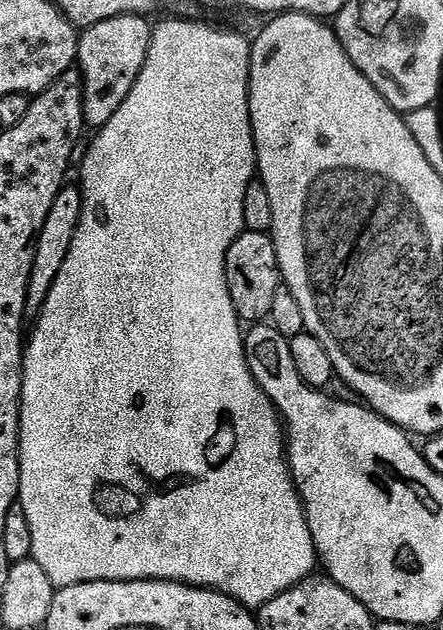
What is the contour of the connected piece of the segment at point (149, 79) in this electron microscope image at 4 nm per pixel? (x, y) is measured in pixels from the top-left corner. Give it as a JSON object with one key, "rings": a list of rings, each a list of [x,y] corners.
{"rings":[[[181,19],[181,20],[182,20],[182,21],[166,21],[166,22],[164,22],[164,23],[163,23],[163,25],[157,25],[157,24],[155,24],[155,25],[154,25],[154,26],[153,26],[153,29],[152,29],[152,32],[151,32],[151,35],[150,35],[150,46],[149,46],[149,47],[148,47],[148,59],[147,59],[147,60],[146,60],[146,62],[145,62],[145,63],[144,63],[144,67],[143,67],[143,68],[142,68],[142,70],[141,70],[141,71],[140,71],[140,75],[139,75],[139,76],[138,76],[138,78],[137,78],[137,79],[136,79],[136,83],[135,83],[135,84],[134,84],[134,86],[133,86],[133,87],[132,87],[132,91],[131,91],[131,92],[130,92],[130,94],[129,94],[129,95],[128,95],[128,99],[124,99],[124,103],[123,103],[123,104],[122,104],[122,106],[121,106],[121,107],[120,107],[120,111],[116,111],[116,115],[112,115],[112,119],[108,119],[108,123],[107,123],[107,124],[106,124],[106,125],[105,125],[105,127],[103,127],[103,128],[102,128],[102,129],[100,129],[100,130],[97,130],[97,132],[95,132],[95,133],[94,133],[94,134],[93,134],[93,136],[94,136],[94,142],[92,142],[92,143],[91,143],[91,145],[90,145],[90,146],[88,146],[88,147],[87,147],[87,149],[86,149],[86,158],[84,158],[84,159],[83,159],[83,161],[82,161],[82,181],[81,181],[81,180],[80,180],[80,188],[81,188],[81,191],[82,191],[82,214],[81,214],[81,215],[80,215],[80,223],[79,223],[79,224],[78,224],[78,226],[77,226],[77,227],[76,227],[76,239],[72,239],[72,248],[70,248],[70,250],[69,250],[69,251],[68,251],[68,259],[64,259],[64,267],[60,267],[60,275],[56,275],[56,283],[52,283],[52,291],[48,291],[48,299],[47,299],[47,300],[46,300],[46,302],[45,302],[45,303],[44,303],[44,307],[43,307],[43,308],[42,308],[42,309],[41,309],[41,311],[40,311],[40,312],[39,312],[39,313],[38,313],[38,314],[37,314],[37,317],[38,317],[38,322],[36,322],[36,323],[35,323],[35,325],[34,325],[34,334],[32,334],[32,335],[31,335],[31,337],[30,337],[30,334],[29,334],[29,337],[28,337],[28,340],[27,340],[27,341],[26,341],[26,342],[25,342],[25,345],[24,345],[24,356],[23,356],[23,358],[22,358],[22,414],[21,414],[21,415],[20,415],[20,423],[19,423],[19,424],[18,424],[18,462],[19,462],[19,463],[20,463],[20,487],[19,487],[19,488],[18,488],[18,501],[19,501],[19,502],[20,502],[20,504],[21,504],[21,507],[22,507],[22,510],[23,510],[23,511],[24,511],[24,515],[28,515],[28,527],[32,527],[32,551],[33,551],[33,552],[34,552],[34,555],[33,555],[33,558],[32,558],[32,559],[33,559],[33,560],[34,560],[34,561],[35,561],[35,562],[36,562],[36,563],[40,563],[40,567],[44,567],[44,572],[45,572],[45,573],[46,573],[46,574],[47,574],[47,575],[48,575],[48,579],[52,579],[52,583],[53,583],[53,584],[54,584],[54,585],[55,585],[55,587],[57,587],[57,588],[58,588],[58,589],[63,589],[63,588],[64,588],[64,587],[68,587],[68,586],[69,586],[69,585],[79,585],[79,584],[80,584],[80,583],[88,583],[88,582],[89,582],[89,581],[175,581],[175,582],[176,582],[176,583],[180,583],[180,584],[181,584],[181,585],[195,585],[195,586],[196,586],[196,587],[200,587],[200,588],[201,588],[201,589],[213,589],[213,590],[214,590],[214,592],[215,592],[215,593],[223,593],[223,594],[224,594],[224,595],[228,595],[228,596],[229,596],[229,597],[234,597],[234,598],[236,598],[236,600],[237,600],[237,601],[239,601],[239,603],[241,603],[241,604],[242,604],[242,605],[244,605],[244,606],[246,606],[246,608],[247,608],[247,609],[249,609],[249,610],[251,610],[251,611],[257,611],[257,610],[259,610],[259,609],[261,609],[261,608],[262,608],[262,606],[263,606],[263,605],[267,605],[267,603],[269,603],[269,601],[271,601],[271,600],[272,600],[272,599],[276,599],[276,595],[280,595],[280,594],[281,594],[281,593],[283,593],[283,592],[284,592],[284,591],[288,591],[288,590],[289,590],[289,589],[290,589],[290,588],[291,588],[291,587],[292,587],[292,586],[293,586],[293,585],[299,585],[299,583],[300,583],[300,582],[301,582],[301,581],[303,581],[303,579],[305,579],[305,577],[309,577],[309,576],[311,576],[311,574],[313,574],[313,573],[314,573],[314,572],[315,572],[315,569],[316,569],[316,554],[315,554],[315,551],[314,551],[314,540],[313,540],[313,539],[312,539],[312,531],[308,531],[308,523],[307,523],[307,522],[306,522],[306,513],[305,513],[305,511],[304,511],[304,510],[303,510],[303,509],[302,509],[302,501],[301,501],[301,499],[300,499],[300,498],[298,498],[298,489],[297,489],[297,488],[296,488],[296,487],[295,487],[295,486],[294,486],[294,477],[293,477],[293,476],[292,476],[292,474],[291,474],[291,473],[290,473],[290,463],[289,463],[289,461],[287,461],[287,460],[286,460],[286,439],[285,439],[285,436],[284,436],[284,422],[283,422],[283,420],[282,420],[282,418],[281,418],[281,417],[279,417],[279,415],[278,415],[278,410],[277,410],[277,409],[275,409],[275,407],[274,407],[274,404],[272,404],[272,403],[271,403],[271,402],[270,402],[270,400],[269,400],[269,399],[268,399],[268,395],[264,395],[264,391],[263,391],[263,390],[262,390],[262,388],[261,388],[261,387],[259,387],[259,386],[258,386],[258,384],[257,384],[257,383],[256,383],[256,379],[255,379],[255,378],[254,378],[254,376],[253,376],[253,375],[252,375],[252,374],[250,374],[250,368],[249,368],[249,367],[248,367],[248,359],[247,359],[247,358],[246,358],[246,342],[245,342],[245,340],[244,340],[244,329],[243,329],[243,326],[242,326],[242,325],[241,325],[241,324],[240,324],[240,322],[239,322],[239,320],[238,320],[238,313],[237,313],[237,311],[235,311],[235,309],[234,309],[234,308],[233,308],[233,307],[232,307],[232,295],[228,295],[228,279],[227,279],[227,278],[226,278],[226,256],[227,256],[227,255],[228,255],[228,247],[232,247],[232,243],[233,243],[233,242],[234,242],[234,241],[235,241],[235,239],[236,239],[236,238],[237,238],[237,237],[239,237],[239,236],[240,236],[240,234],[242,234],[242,233],[243,233],[243,231],[244,231],[244,230],[245,230],[245,228],[246,228],[246,224],[245,224],[245,223],[244,223],[244,195],[245,195],[245,194],[246,194],[246,193],[247,193],[247,191],[248,191],[248,187],[249,187],[249,186],[250,186],[250,184],[251,184],[251,183],[252,183],[252,182],[254,182],[254,180],[256,180],[256,170],[257,170],[257,168],[258,168],[258,156],[257,156],[257,155],[256,155],[256,151],[255,151],[255,150],[254,150],[254,132],[253,132],[253,131],[252,131],[252,123],[251,123],[251,122],[250,122],[250,47],[251,47],[251,42],[250,42],[250,41],[249,41],[249,40],[247,40],[247,41],[245,41],[245,39],[244,39],[244,38],[242,38],[242,37],[241,37],[241,35],[240,35],[240,34],[238,34],[238,33],[229,33],[229,31],[228,31],[228,30],[226,30],[226,29],[213,29],[213,27],[212,27],[212,26],[210,26],[210,25],[201,25],[201,23],[200,23],[200,22],[201,22],[201,20],[198,20],[198,19]]]}

